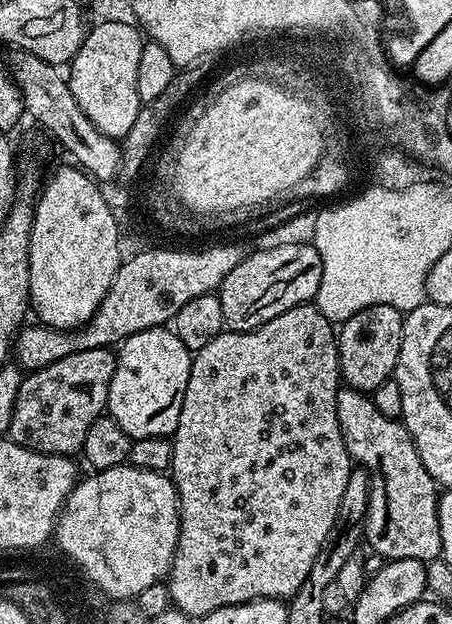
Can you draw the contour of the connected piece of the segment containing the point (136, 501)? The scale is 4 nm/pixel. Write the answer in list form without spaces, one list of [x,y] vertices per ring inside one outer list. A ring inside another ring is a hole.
[[[127,463],[118,467],[92,471],[89,474],[85,481],[84,478],[77,480],[75,487],[72,488],[66,499],[64,508],[61,509],[59,517],[56,518],[56,526],[60,528],[60,541],[63,542],[64,549],[72,553],[72,556],[76,557],[81,565],[84,565],[88,573],[91,573],[92,577],[96,578],[96,581],[99,581],[100,585],[103,585],[109,591],[110,599],[134,599],[139,593],[146,591],[146,587],[150,587],[155,581],[164,581],[167,578],[168,569],[172,565],[178,535],[180,534],[180,500],[176,494],[176,485],[167,472],[146,471]]]

